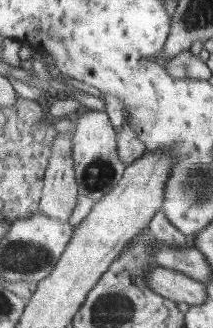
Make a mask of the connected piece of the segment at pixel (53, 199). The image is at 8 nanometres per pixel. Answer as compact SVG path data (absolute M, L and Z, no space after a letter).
M58 133L53 145L51 164L46 172L40 209L44 215L62 222L70 216L78 203L78 183L74 169L73 135Z

